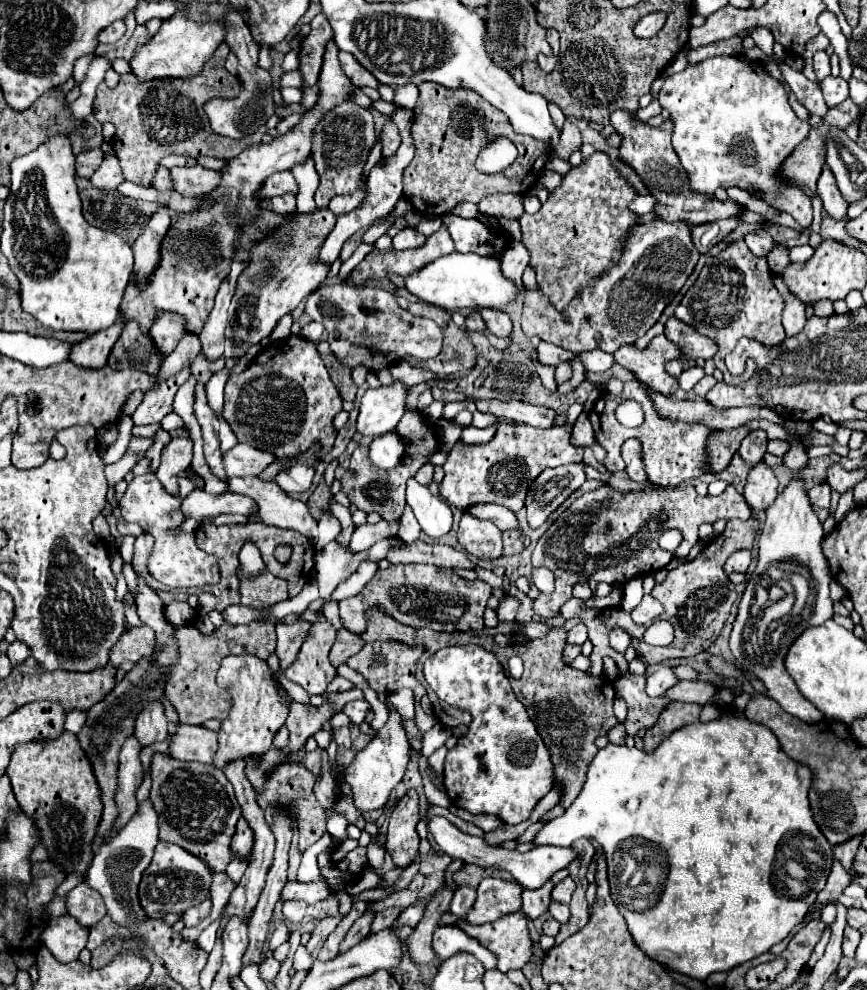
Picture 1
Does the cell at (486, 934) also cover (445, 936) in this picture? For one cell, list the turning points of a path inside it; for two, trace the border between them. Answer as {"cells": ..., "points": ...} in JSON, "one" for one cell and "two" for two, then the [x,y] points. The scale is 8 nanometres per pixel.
{"cells":"two","points":[[460,926],[470,937],[479,941],[480,945],[494,953],[497,959],[496,968]]}

